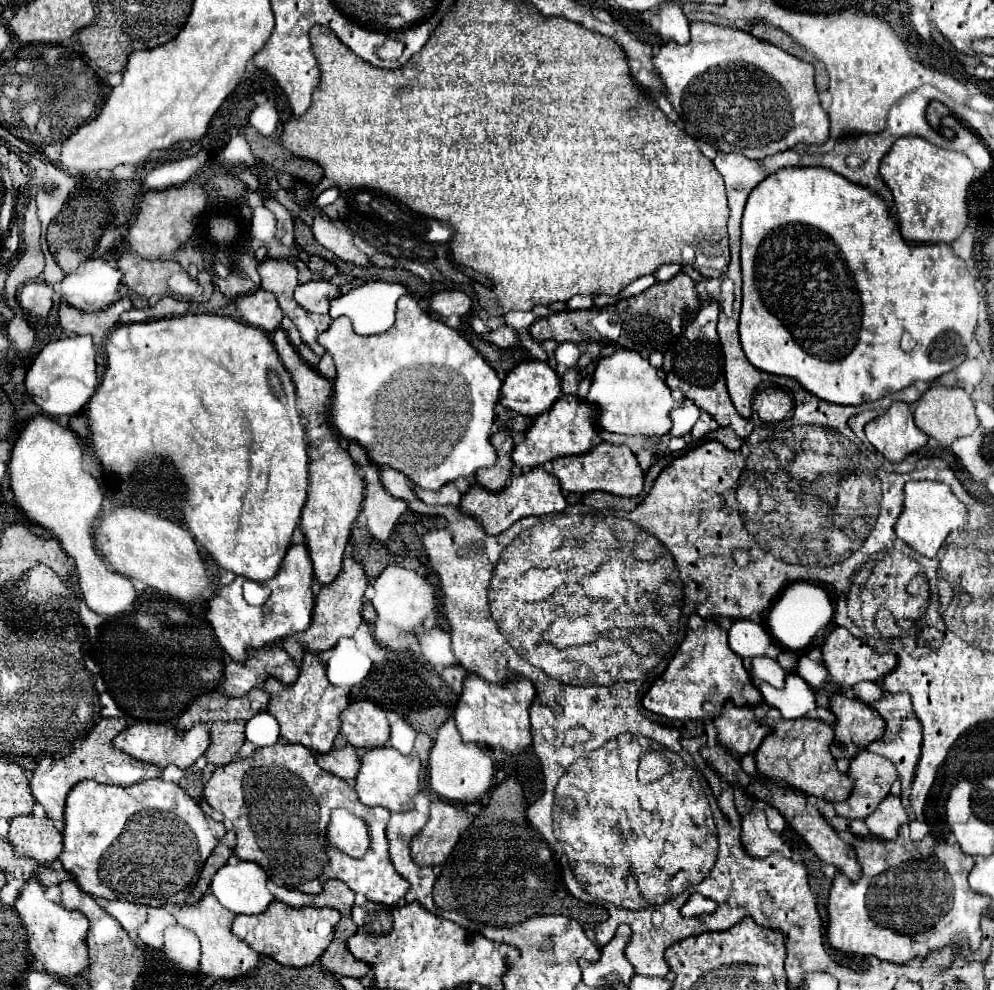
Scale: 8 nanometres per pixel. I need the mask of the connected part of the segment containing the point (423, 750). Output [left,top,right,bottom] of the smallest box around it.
[415,734,433,760]

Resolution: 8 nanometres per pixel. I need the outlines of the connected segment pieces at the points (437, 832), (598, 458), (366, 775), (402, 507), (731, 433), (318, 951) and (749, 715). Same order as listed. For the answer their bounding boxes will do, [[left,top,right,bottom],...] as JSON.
[[411,792,473,866],[553,442,643,496],[357,746,421,812],[347,442,407,542],[717,428,743,450],[231,902,341,968],[715,708,769,756]]

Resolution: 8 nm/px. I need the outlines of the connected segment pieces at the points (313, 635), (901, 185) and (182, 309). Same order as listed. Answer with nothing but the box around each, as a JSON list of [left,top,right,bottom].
[[283,558,367,660],[879,136,975,244],[121,298,189,324]]

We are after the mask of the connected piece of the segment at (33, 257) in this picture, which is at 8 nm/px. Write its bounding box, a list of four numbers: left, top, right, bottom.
[5,216,45,298]

